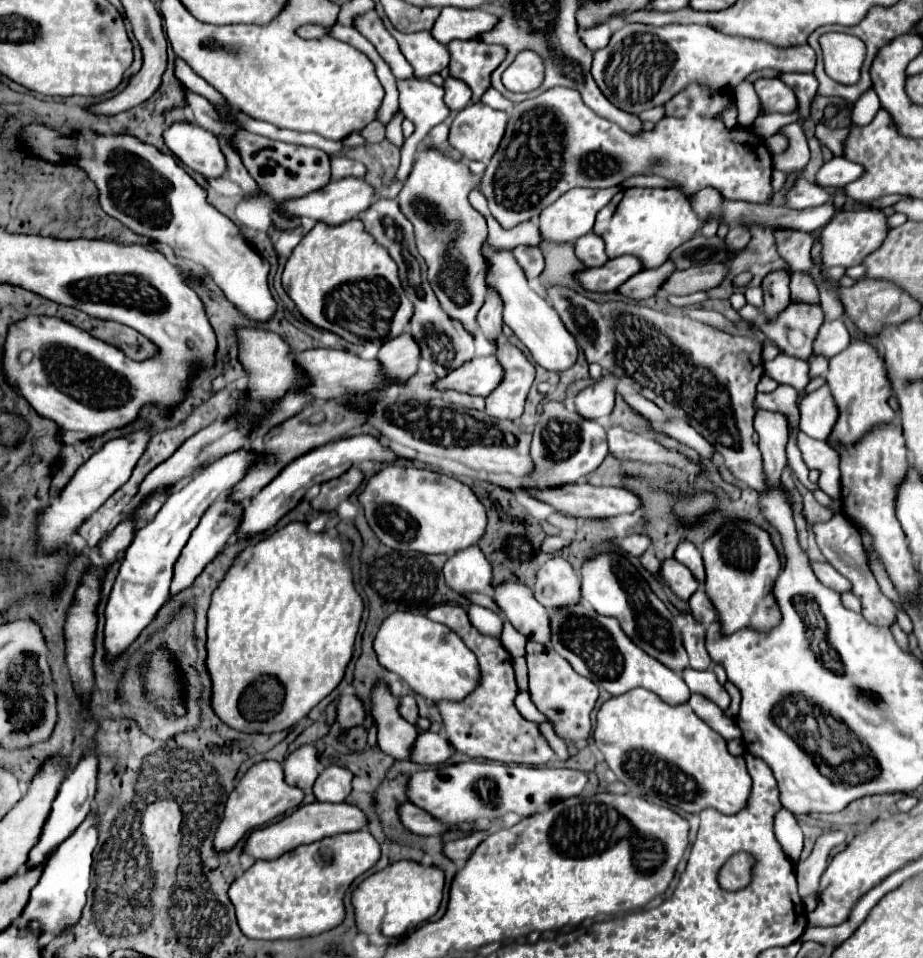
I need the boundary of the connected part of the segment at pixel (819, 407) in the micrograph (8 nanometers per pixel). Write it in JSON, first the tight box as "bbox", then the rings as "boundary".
{"bbox":[800,385,838,439],"boundary":[[[828,385],[820,387],[814,393],[808,393],[800,401],[800,431],[814,439],[826,439],[836,423],[838,409],[828,391]]]}

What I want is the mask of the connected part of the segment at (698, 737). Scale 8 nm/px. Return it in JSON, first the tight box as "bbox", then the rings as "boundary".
{"bbox":[593,689,752,815],"boundary":[[[632,689],[624,695],[610,697],[606,703],[602,703],[597,713],[593,738],[594,748],[604,755],[604,761],[614,771],[618,781],[624,785],[638,785],[644,797],[656,805],[672,805],[686,813],[698,813],[712,807],[720,813],[734,815],[748,803],[752,779],[748,775],[744,757],[730,755],[726,739],[710,729],[700,717],[696,717],[688,703],[672,707],[660,701],[660,697],[648,689]]]}

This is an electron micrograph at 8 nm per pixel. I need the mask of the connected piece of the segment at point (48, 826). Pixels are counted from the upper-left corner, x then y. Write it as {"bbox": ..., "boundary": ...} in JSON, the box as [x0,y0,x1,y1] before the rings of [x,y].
{"bbox":[26,753,96,869],"boundary":[[[86,753],[84,759],[78,763],[78,767],[72,771],[72,775],[68,775],[60,789],[58,789],[58,795],[52,803],[52,811],[44,823],[44,829],[42,829],[42,835],[40,835],[40,841],[30,849],[28,853],[28,861],[26,861],[26,869],[32,869],[36,865],[42,865],[52,853],[54,849],[60,847],[62,841],[66,841],[76,829],[78,825],[88,817],[88,813],[92,811],[90,803],[94,799],[94,791],[96,791],[96,759]]]}

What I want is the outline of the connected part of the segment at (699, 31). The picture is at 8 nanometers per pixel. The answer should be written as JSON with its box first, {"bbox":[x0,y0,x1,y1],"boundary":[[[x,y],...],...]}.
{"bbox":[592,23,816,115],"boundary":[[[626,23],[610,37],[610,43],[604,49],[594,53],[592,77],[612,105],[638,115],[670,101],[692,83],[708,89],[736,89],[748,73],[758,69],[770,67],[782,73],[812,73],[814,65],[816,53],[810,45],[778,49],[764,41],[722,35],[704,25],[672,23],[654,27],[644,23]]]}

